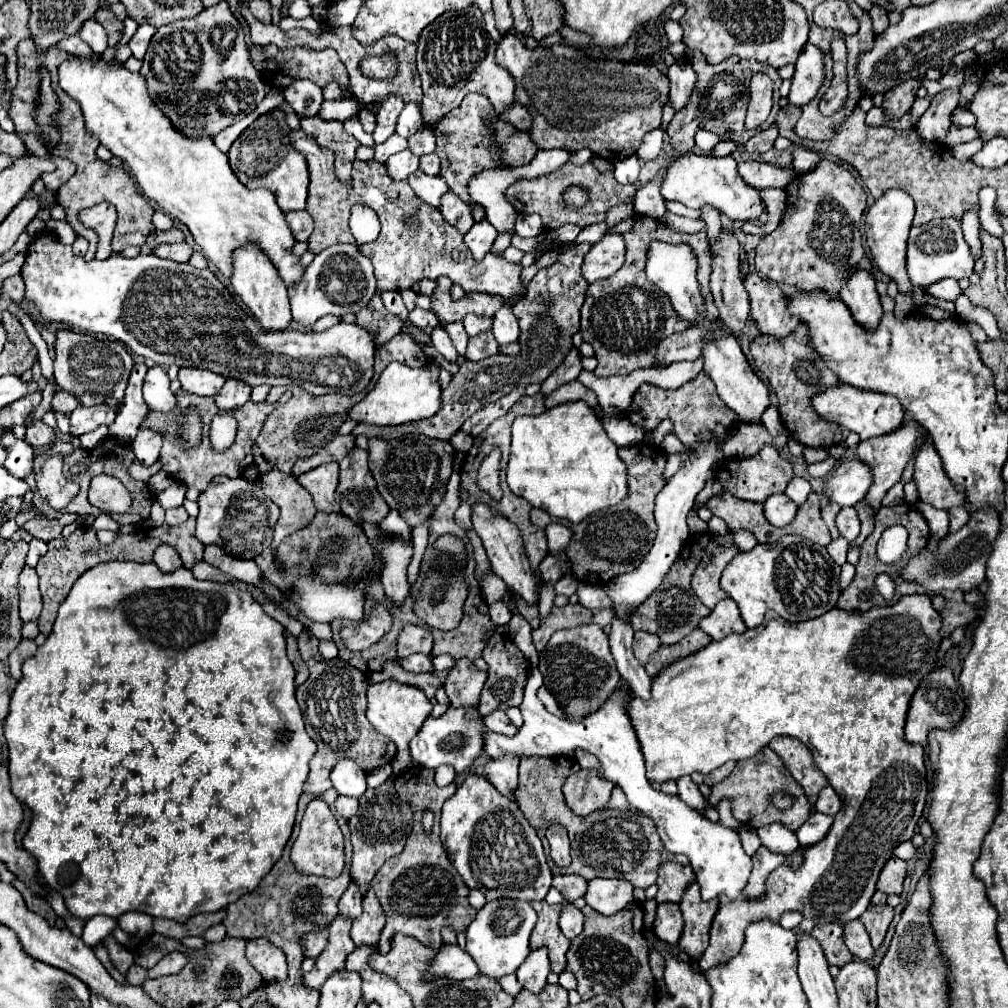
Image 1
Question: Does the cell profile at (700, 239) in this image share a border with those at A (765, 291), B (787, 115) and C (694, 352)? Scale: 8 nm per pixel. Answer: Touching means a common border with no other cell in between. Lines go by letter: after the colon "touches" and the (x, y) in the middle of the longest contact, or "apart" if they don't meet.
A: apart
B: apart
C: touches (660, 342)

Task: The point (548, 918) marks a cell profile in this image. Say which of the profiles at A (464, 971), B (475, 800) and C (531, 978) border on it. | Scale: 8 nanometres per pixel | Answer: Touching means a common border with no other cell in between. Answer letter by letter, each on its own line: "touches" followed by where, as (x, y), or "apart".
A: apart
B: touches (536, 900)
C: touches (547, 955)

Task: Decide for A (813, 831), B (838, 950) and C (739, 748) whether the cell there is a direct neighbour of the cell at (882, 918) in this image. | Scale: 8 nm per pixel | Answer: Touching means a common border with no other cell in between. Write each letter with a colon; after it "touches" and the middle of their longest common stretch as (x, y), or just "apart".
A: apart
B: apart
C: touches (864, 911)

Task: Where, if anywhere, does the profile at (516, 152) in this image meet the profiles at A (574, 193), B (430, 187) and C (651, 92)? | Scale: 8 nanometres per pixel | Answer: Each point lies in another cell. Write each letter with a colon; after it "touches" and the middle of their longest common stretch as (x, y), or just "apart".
A: apart
B: apart
C: touches (532, 140)

